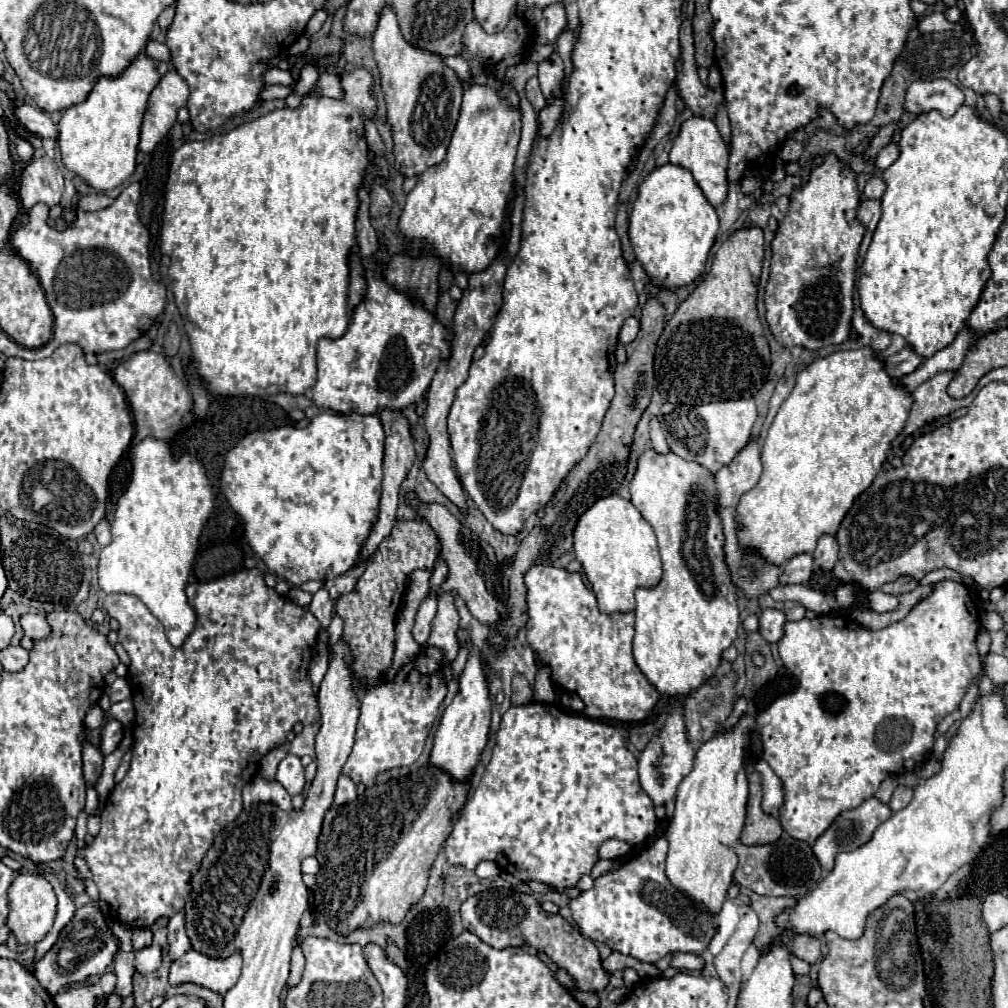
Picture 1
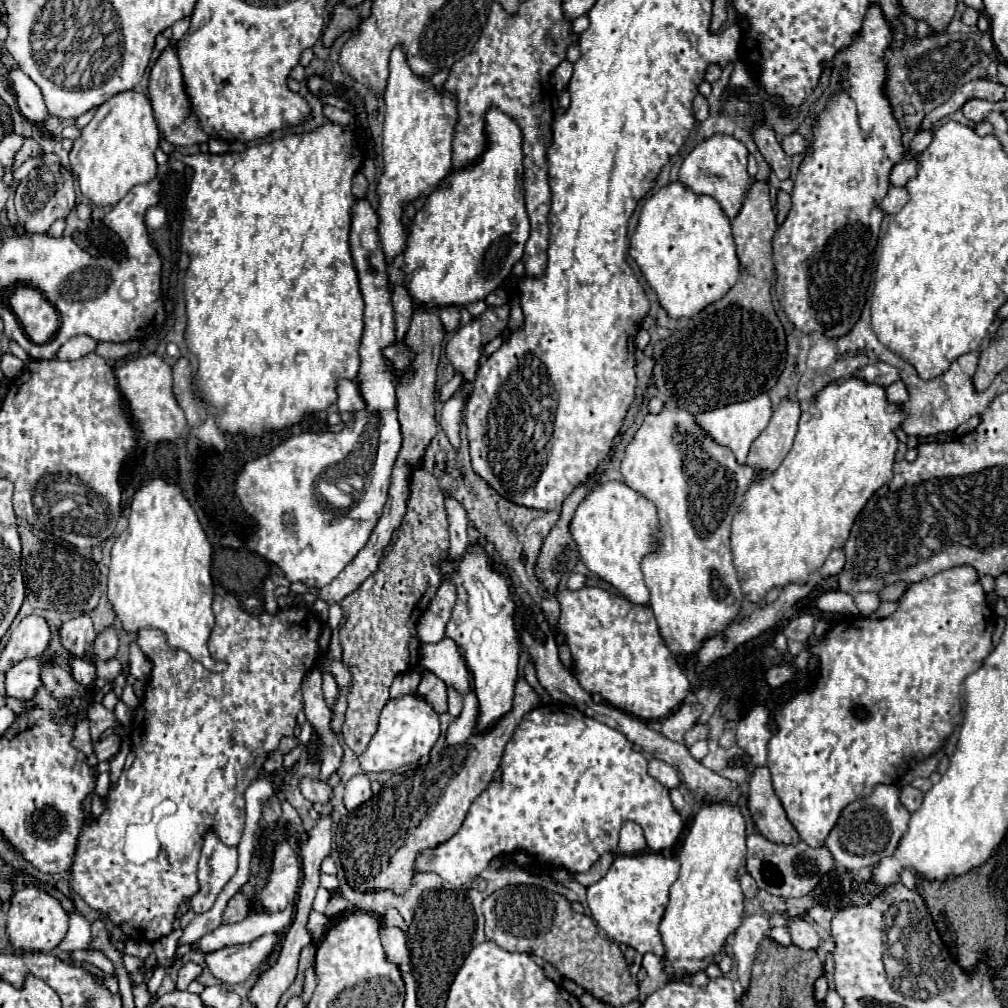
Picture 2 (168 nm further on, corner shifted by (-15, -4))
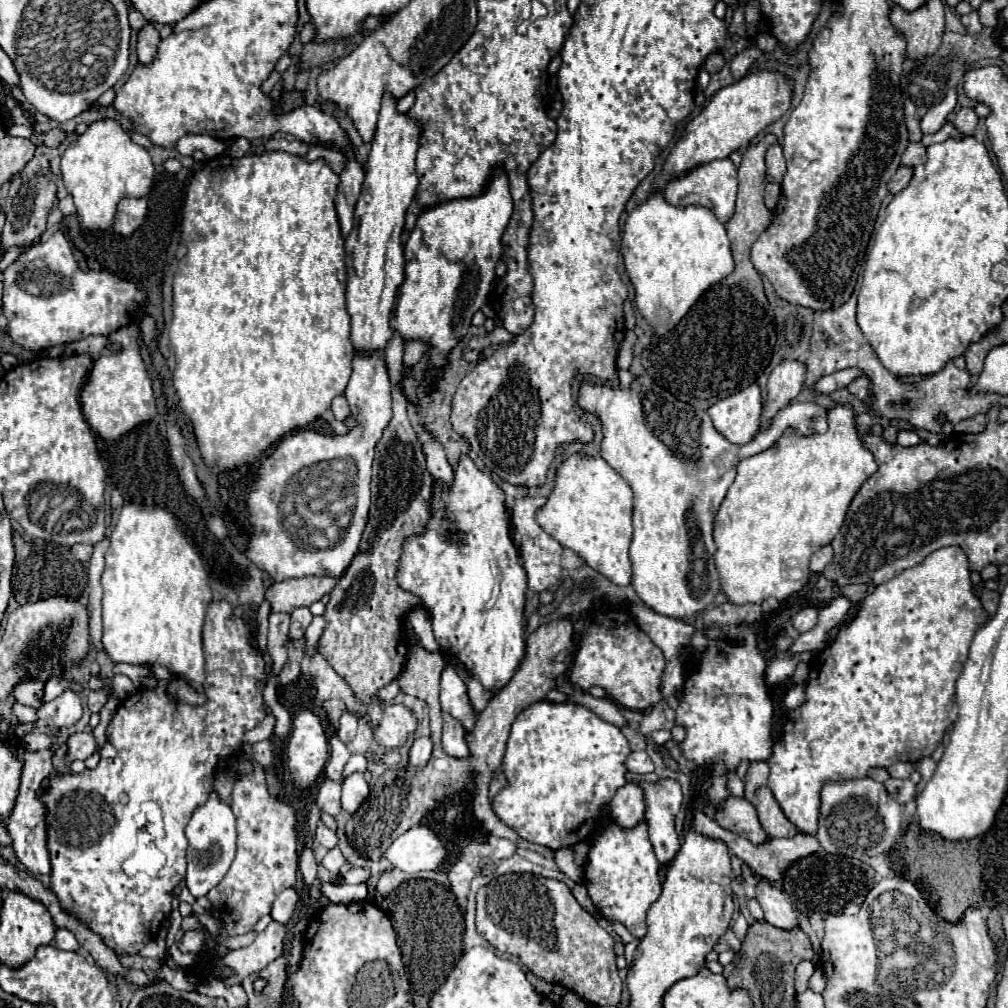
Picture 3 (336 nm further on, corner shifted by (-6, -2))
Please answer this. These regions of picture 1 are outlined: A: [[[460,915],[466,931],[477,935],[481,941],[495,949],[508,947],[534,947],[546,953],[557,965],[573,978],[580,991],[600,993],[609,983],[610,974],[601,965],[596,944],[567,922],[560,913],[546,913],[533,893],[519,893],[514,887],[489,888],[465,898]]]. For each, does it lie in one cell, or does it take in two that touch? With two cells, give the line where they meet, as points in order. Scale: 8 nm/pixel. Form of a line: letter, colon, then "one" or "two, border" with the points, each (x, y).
A: one

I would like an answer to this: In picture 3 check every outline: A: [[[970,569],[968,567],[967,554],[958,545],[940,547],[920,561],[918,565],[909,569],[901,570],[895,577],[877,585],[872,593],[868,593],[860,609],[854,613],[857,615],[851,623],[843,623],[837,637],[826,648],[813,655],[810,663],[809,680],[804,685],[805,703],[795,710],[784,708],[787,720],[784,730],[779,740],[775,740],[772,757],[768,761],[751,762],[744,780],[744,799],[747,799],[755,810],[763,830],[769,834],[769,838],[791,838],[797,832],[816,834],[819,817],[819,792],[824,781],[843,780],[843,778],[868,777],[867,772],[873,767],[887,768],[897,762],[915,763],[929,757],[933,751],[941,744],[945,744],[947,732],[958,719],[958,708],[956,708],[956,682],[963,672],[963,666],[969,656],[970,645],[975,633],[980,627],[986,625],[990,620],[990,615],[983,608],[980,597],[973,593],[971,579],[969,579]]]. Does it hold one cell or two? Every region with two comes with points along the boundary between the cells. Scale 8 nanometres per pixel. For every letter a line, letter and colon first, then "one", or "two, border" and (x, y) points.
A: two, border (768, 761), (768, 787), (782, 812), (798, 831)

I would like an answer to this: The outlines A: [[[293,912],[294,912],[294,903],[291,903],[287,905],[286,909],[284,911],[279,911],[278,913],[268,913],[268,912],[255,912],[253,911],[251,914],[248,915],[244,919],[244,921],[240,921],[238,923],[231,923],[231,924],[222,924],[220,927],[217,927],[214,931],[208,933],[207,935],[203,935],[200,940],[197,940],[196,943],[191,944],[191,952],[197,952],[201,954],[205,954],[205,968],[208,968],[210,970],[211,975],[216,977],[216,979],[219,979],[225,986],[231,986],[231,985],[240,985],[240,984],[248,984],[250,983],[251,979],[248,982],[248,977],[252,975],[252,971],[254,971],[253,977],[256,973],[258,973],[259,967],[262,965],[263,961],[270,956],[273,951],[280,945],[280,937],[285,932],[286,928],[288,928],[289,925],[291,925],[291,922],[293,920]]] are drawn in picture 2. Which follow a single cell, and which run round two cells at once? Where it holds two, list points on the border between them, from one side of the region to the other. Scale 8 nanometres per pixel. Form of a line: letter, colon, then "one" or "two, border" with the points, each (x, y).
A: two, border (280, 935), (276, 932), (262, 934), (250, 942), (222, 946), (205, 954)

